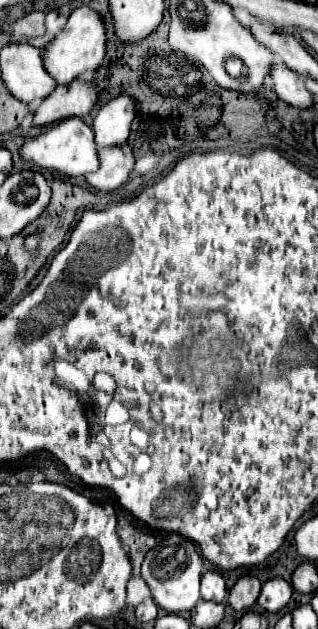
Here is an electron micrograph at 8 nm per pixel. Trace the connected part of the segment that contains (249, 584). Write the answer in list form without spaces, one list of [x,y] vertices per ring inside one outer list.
[[[243,576],[237,580],[237,584],[229,590],[229,604],[235,612],[247,610],[255,606],[261,592],[261,582],[253,576]]]

